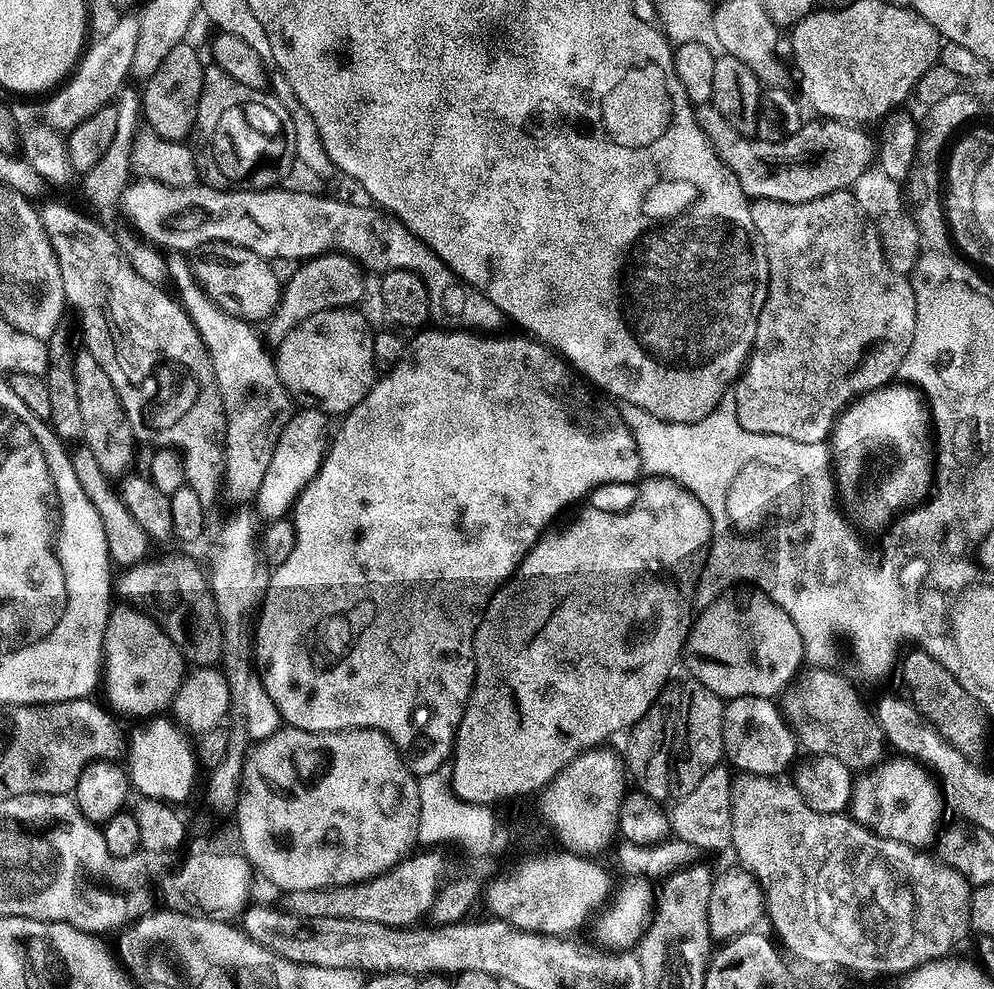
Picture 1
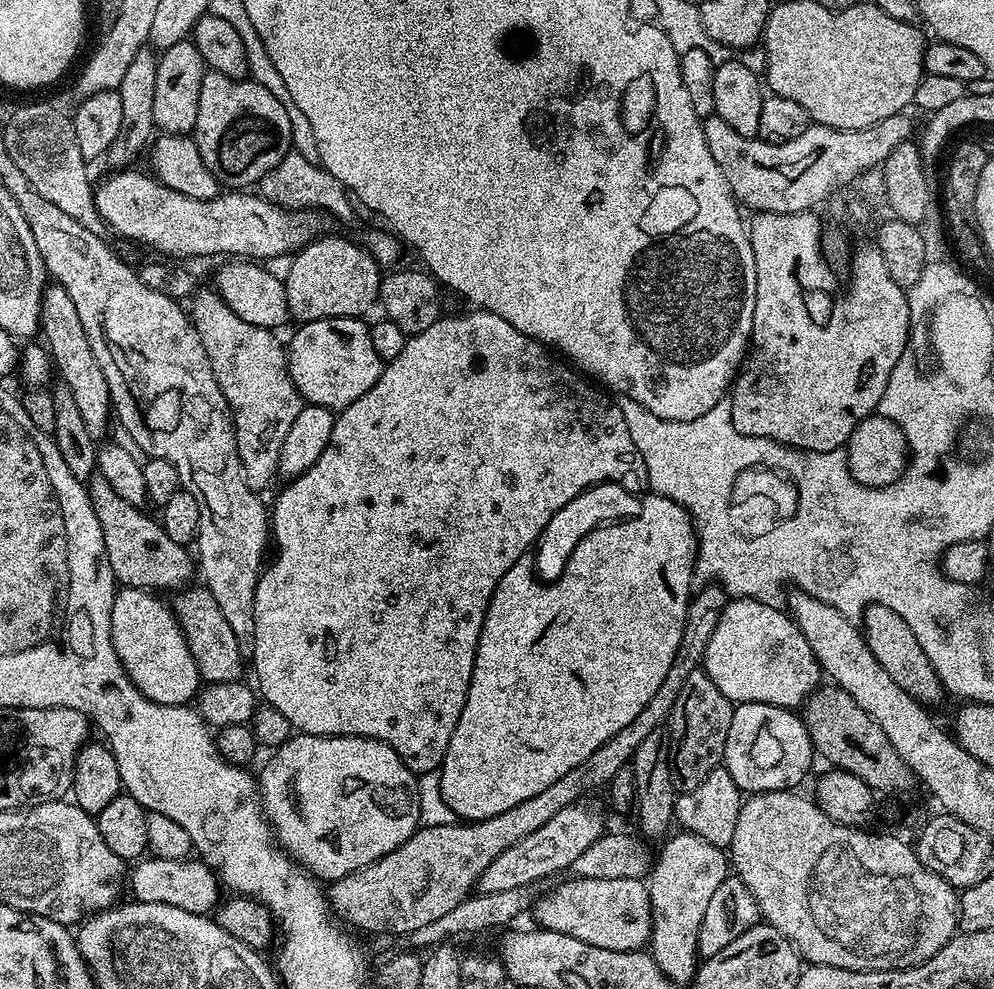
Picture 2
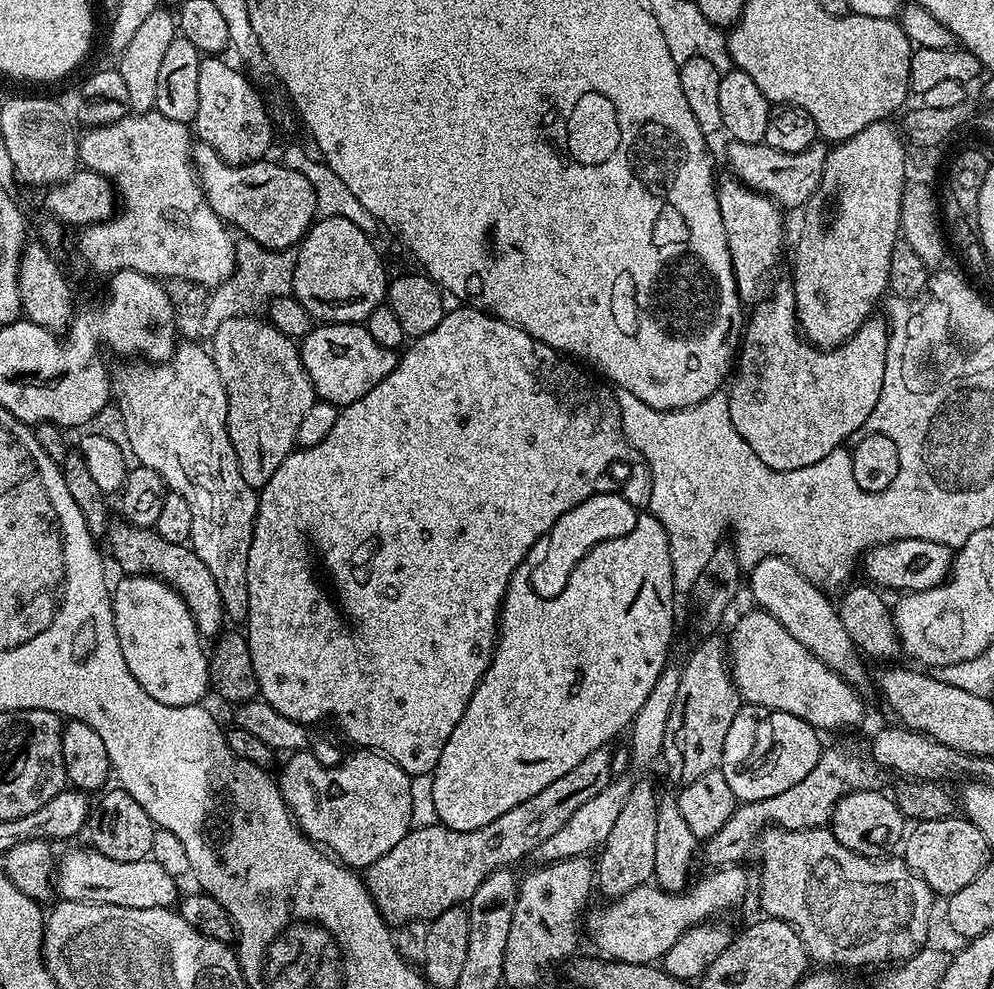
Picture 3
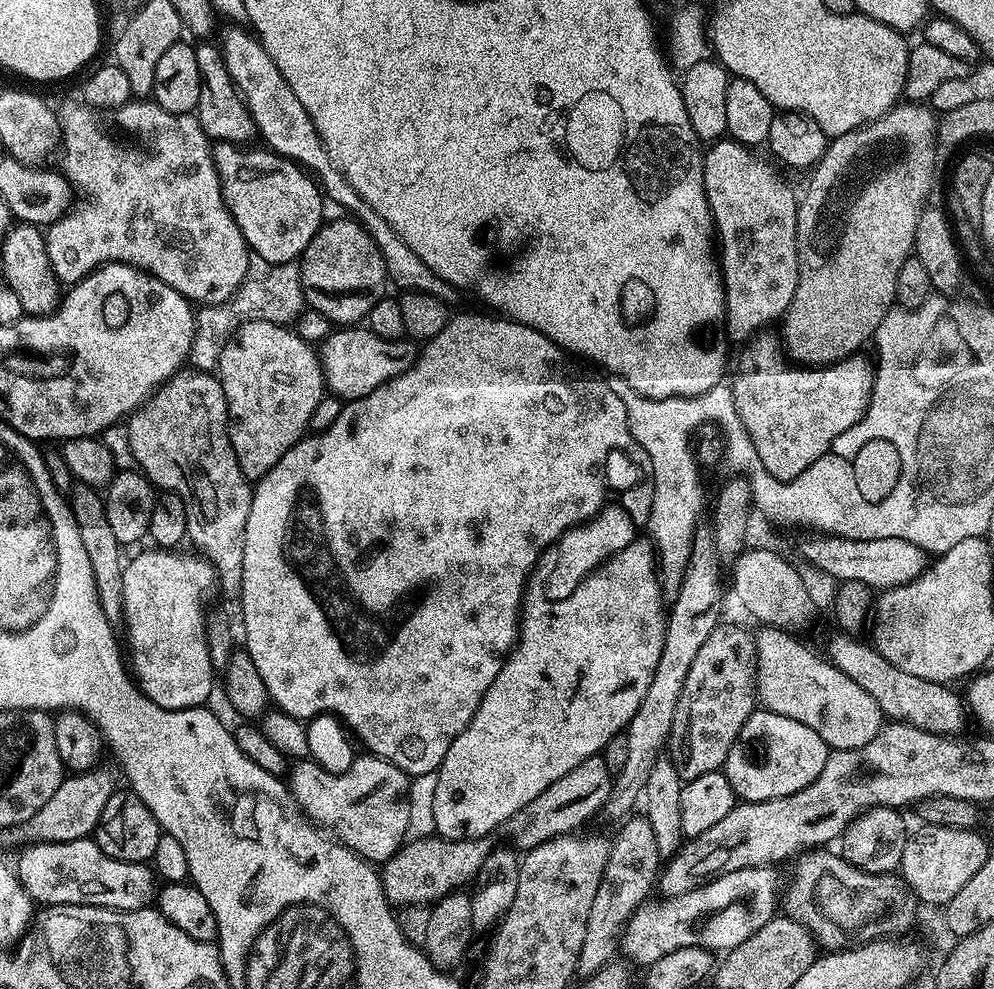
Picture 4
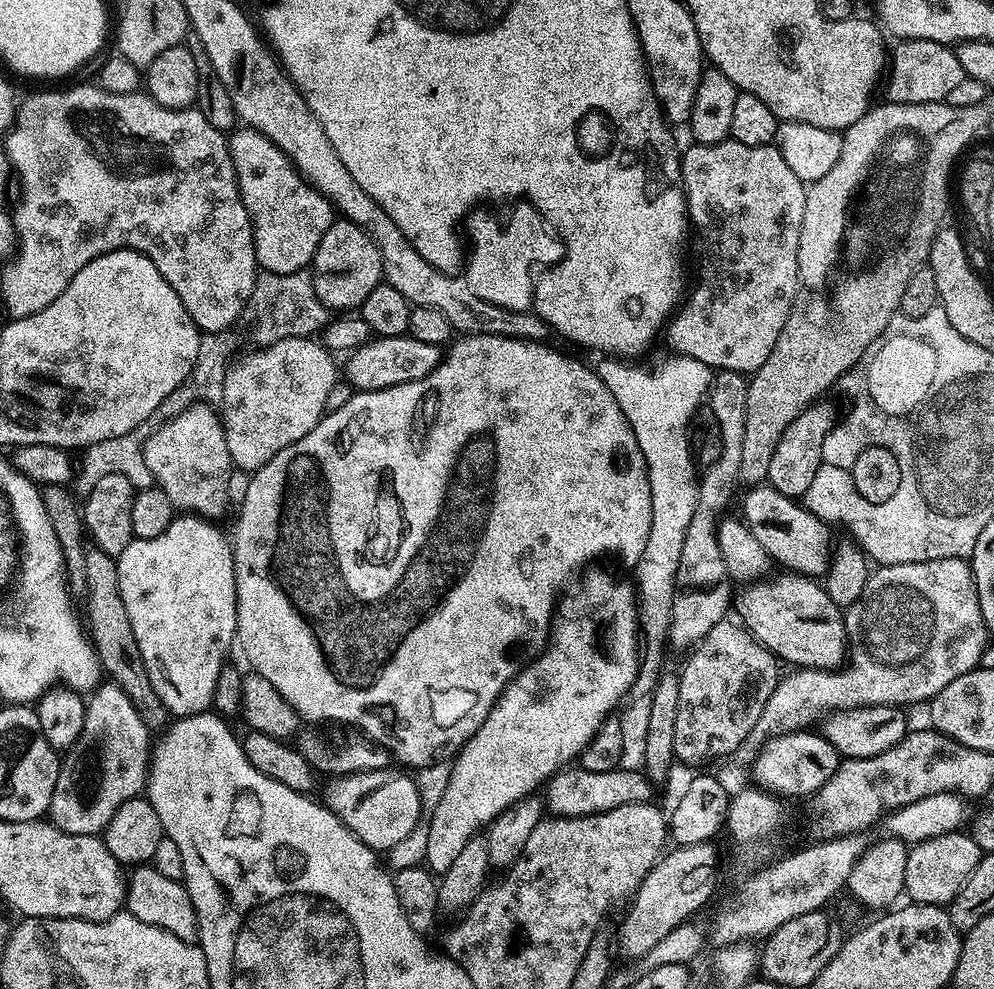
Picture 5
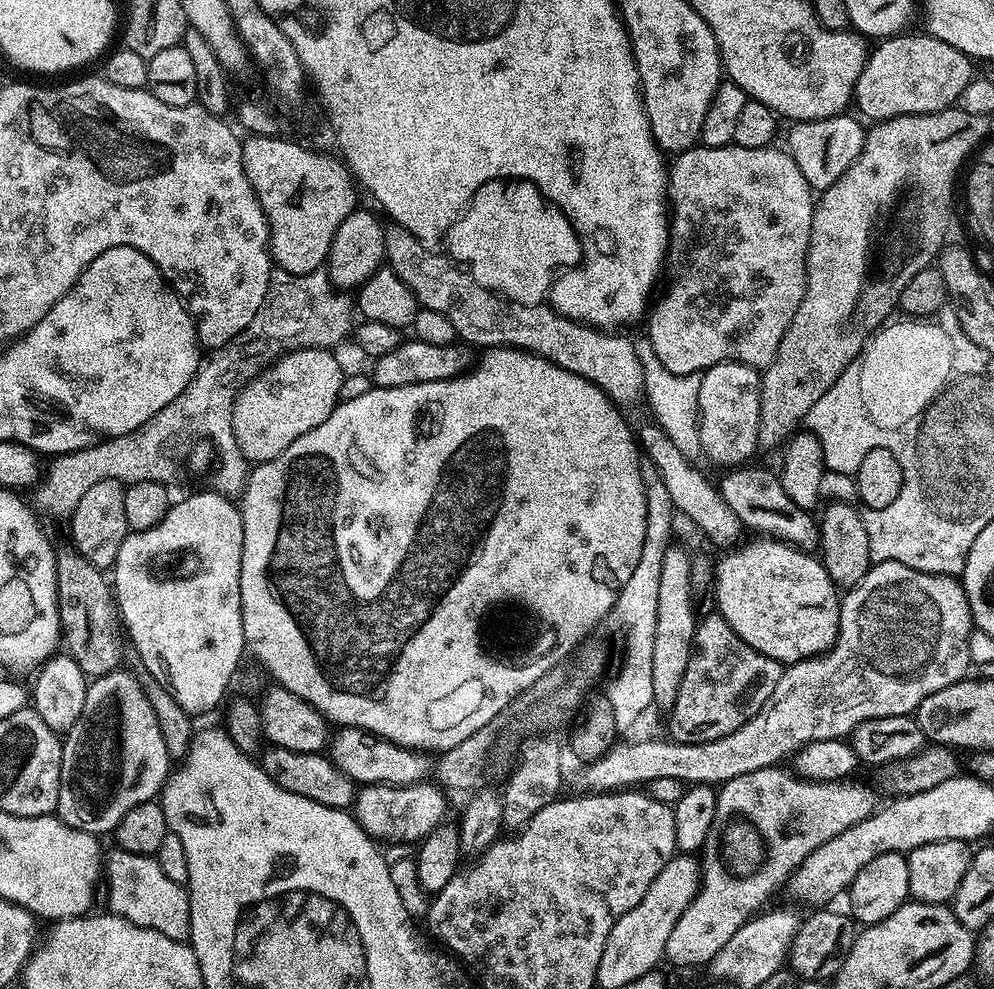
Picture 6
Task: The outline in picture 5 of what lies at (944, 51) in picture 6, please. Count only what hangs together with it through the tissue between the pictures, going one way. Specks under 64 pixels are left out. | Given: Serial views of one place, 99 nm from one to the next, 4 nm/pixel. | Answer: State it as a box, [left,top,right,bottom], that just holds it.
[886,40,965,104]

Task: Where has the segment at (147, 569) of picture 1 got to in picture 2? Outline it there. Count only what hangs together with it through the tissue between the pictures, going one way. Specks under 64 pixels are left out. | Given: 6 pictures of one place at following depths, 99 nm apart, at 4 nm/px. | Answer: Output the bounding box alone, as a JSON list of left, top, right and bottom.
[170,586,246,684]

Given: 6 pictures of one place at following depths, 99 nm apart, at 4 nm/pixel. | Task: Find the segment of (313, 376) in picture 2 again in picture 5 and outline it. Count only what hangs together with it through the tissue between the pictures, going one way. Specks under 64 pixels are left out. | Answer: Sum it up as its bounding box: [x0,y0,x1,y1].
[347,336,442,392]

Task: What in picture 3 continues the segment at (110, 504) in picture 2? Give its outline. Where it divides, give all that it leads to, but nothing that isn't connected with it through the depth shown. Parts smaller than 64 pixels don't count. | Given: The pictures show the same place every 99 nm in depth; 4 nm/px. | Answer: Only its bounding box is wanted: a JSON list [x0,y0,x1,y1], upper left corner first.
[106,518,226,641]

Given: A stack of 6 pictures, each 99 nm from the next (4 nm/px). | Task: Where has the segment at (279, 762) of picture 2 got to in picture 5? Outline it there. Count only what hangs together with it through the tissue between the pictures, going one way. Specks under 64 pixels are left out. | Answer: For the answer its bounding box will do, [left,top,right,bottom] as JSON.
[322,767,422,854]

